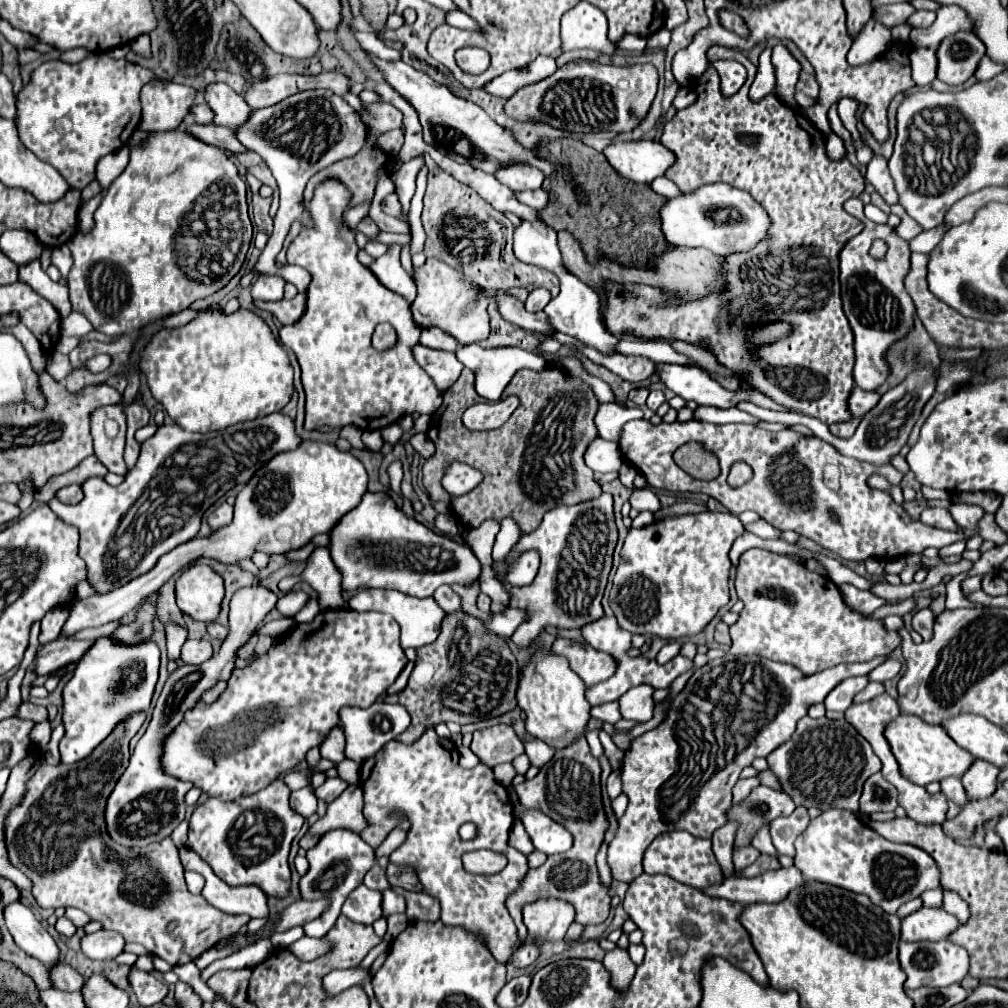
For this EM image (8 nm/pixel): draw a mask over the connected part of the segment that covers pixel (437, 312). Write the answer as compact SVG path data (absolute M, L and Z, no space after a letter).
M426 259L426 263L418 269L414 269L418 295L412 303L412 315L418 327L440 327L452 337L456 337L462 345L476 343L488 337L490 325L488 325L488 295L480 291L480 287L464 277L460 271L448 267L446 263L438 259Z

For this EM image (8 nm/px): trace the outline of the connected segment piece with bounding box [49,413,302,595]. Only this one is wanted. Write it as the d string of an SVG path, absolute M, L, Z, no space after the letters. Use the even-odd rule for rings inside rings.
M284 413L236 423L206 435L184 431L178 425L162 425L142 443L140 459L122 485L112 487L100 477L90 477L82 485L84 499L80 503L67 505L52 499L49 507L68 525L78 527L79 555L88 569L88 583L102 595L148 573L164 553L194 539L204 511L216 499L234 485L248 483L276 453L292 451L300 443L302 437L296 433L294 421ZM210 449L218 449L218 453L212 457Z

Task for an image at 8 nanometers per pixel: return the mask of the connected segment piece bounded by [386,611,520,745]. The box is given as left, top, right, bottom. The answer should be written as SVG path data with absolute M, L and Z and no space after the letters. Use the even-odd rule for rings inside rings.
M452 613L442 621L438 639L418 649L416 667L404 691L386 701L396 701L406 707L412 717L410 727L396 739L410 745L416 743L428 725L444 721L474 723L480 719L502 715L516 707L516 689L520 671L504 637L484 631L480 619L468 613Z

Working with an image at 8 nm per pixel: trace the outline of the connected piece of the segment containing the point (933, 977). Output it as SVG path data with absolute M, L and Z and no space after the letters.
M946 939L938 943L928 941L916 941L916 943L904 943L900 941L900 965L904 973L908 975L904 987L916 989L916 987L946 987L952 983L958 983L968 973L968 953L964 947L958 947Z

